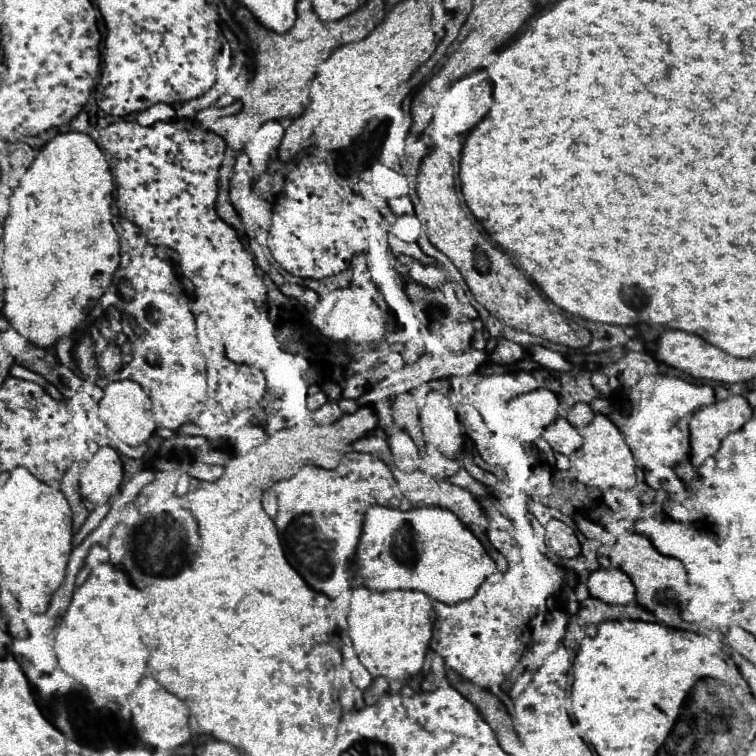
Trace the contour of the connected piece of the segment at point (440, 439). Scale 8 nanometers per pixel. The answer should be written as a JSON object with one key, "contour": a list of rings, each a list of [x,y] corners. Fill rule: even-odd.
{"contour":[[[430,391],[418,415],[426,441],[446,455],[456,455],[462,443],[462,435],[456,411],[452,409],[448,397],[440,391]]]}

